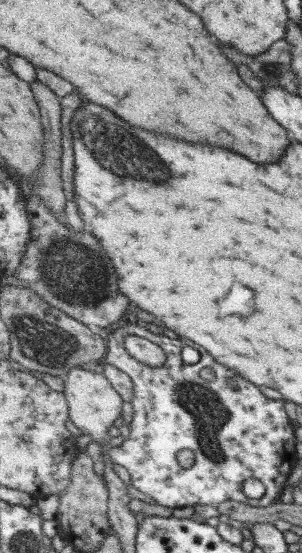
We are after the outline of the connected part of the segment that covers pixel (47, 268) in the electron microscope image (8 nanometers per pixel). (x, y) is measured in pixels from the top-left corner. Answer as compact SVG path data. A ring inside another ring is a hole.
M33 190L33 194L26 197L26 200L27 213L33 226L32 238L27 253L23 256L21 268L16 272L16 278L52 306L106 333L107 327L110 324L115 325L130 306L130 298L126 298L118 290L116 268L114 278L110 278L110 260L106 250L92 234L80 234L70 230L65 221L45 204L37 191Z

